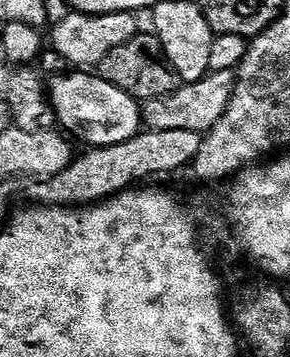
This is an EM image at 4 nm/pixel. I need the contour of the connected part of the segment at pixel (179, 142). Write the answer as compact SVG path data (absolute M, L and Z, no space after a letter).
M145 128L131 140L123 140L123 144L86 149L86 154L78 153L63 172L42 178L36 183L36 201L50 206L80 208L112 198L114 194L144 183L141 182L144 178L153 178L156 174L173 174L184 166L186 169L199 152L201 139L202 135L182 132L176 128L172 132Z

